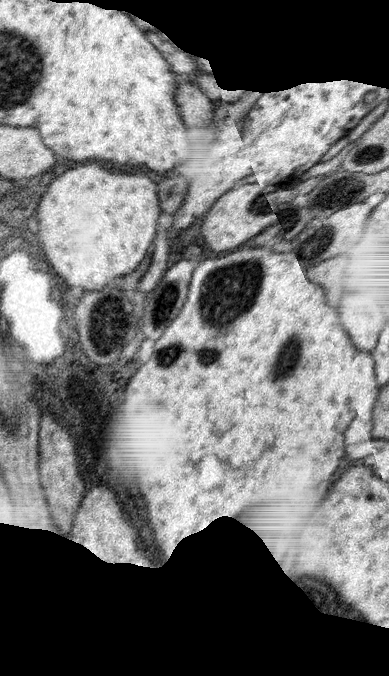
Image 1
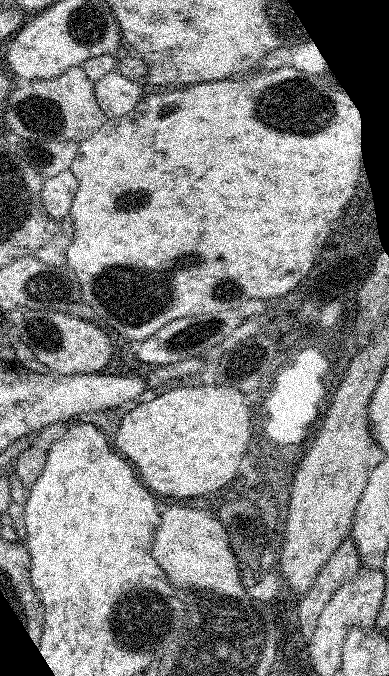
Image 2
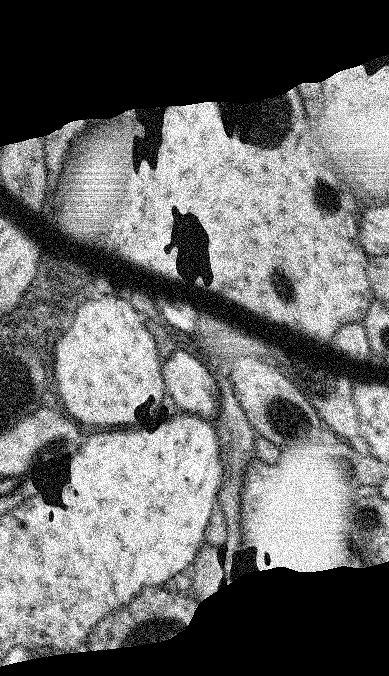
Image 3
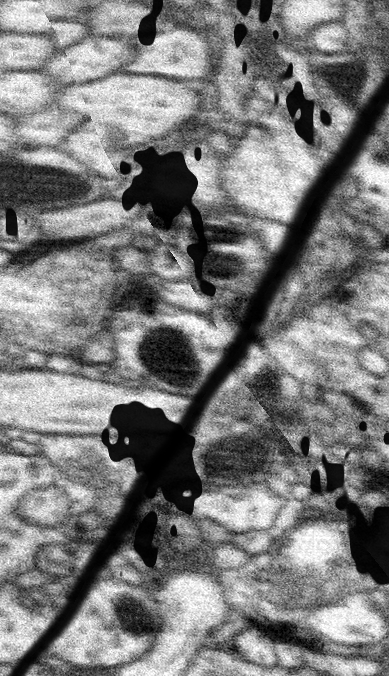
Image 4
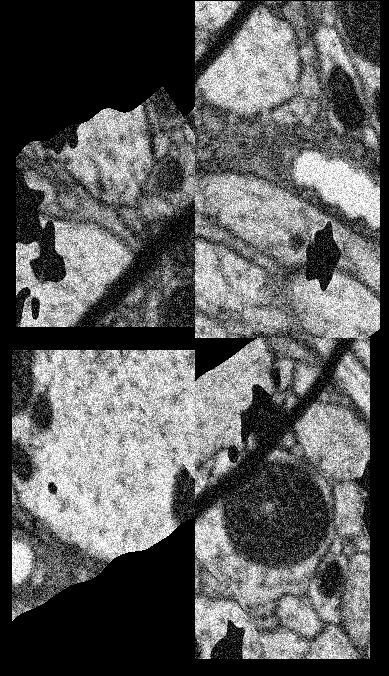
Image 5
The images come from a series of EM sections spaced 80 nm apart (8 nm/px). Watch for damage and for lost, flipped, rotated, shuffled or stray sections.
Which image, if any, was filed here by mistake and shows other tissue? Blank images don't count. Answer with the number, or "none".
4

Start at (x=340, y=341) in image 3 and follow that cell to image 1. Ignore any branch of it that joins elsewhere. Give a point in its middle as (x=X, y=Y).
(x=364, y=321)

